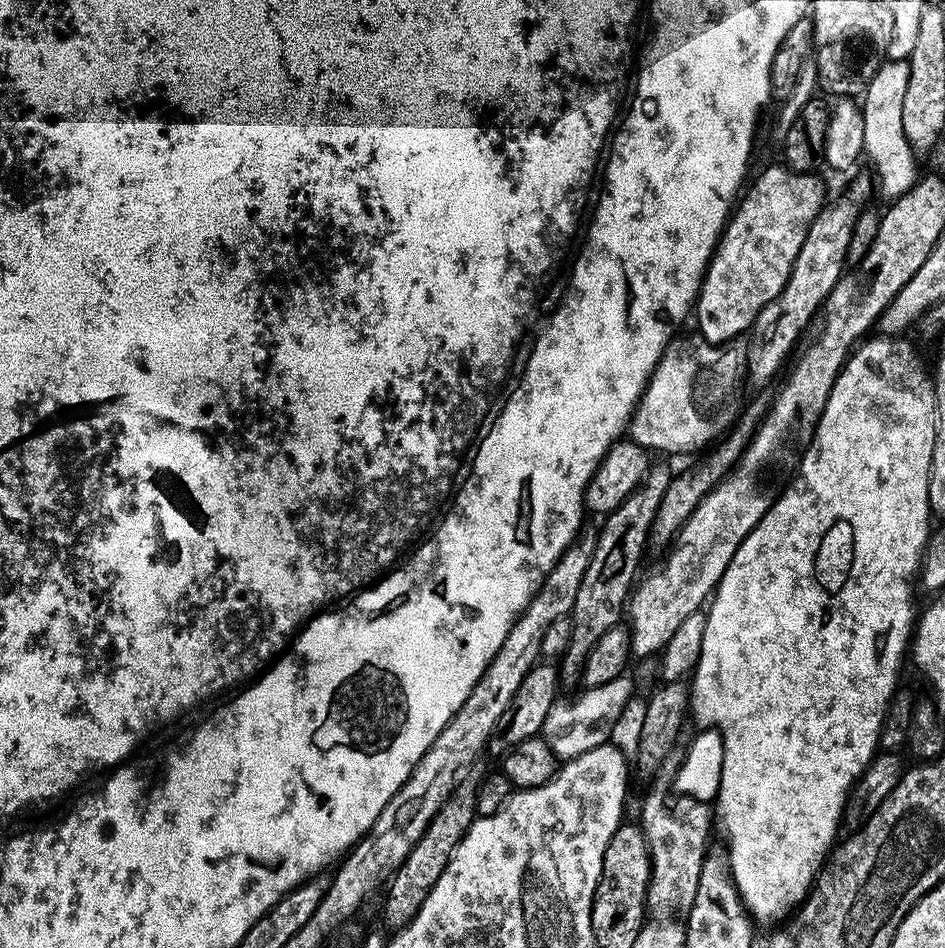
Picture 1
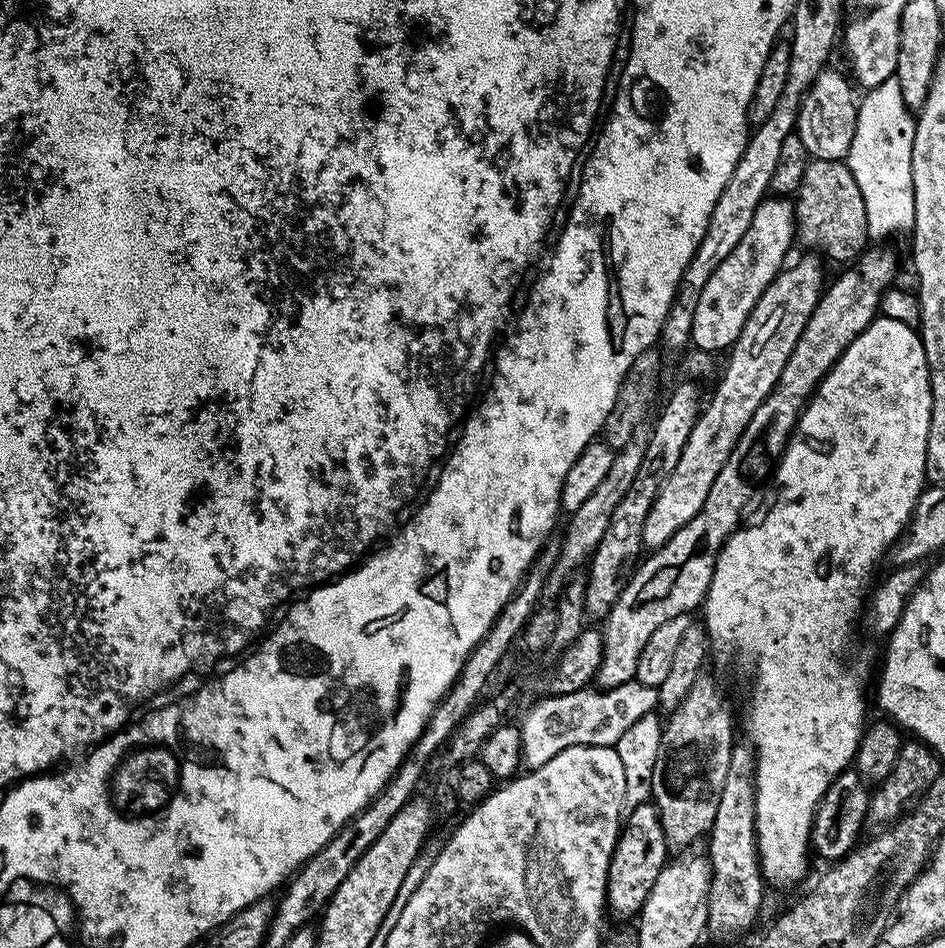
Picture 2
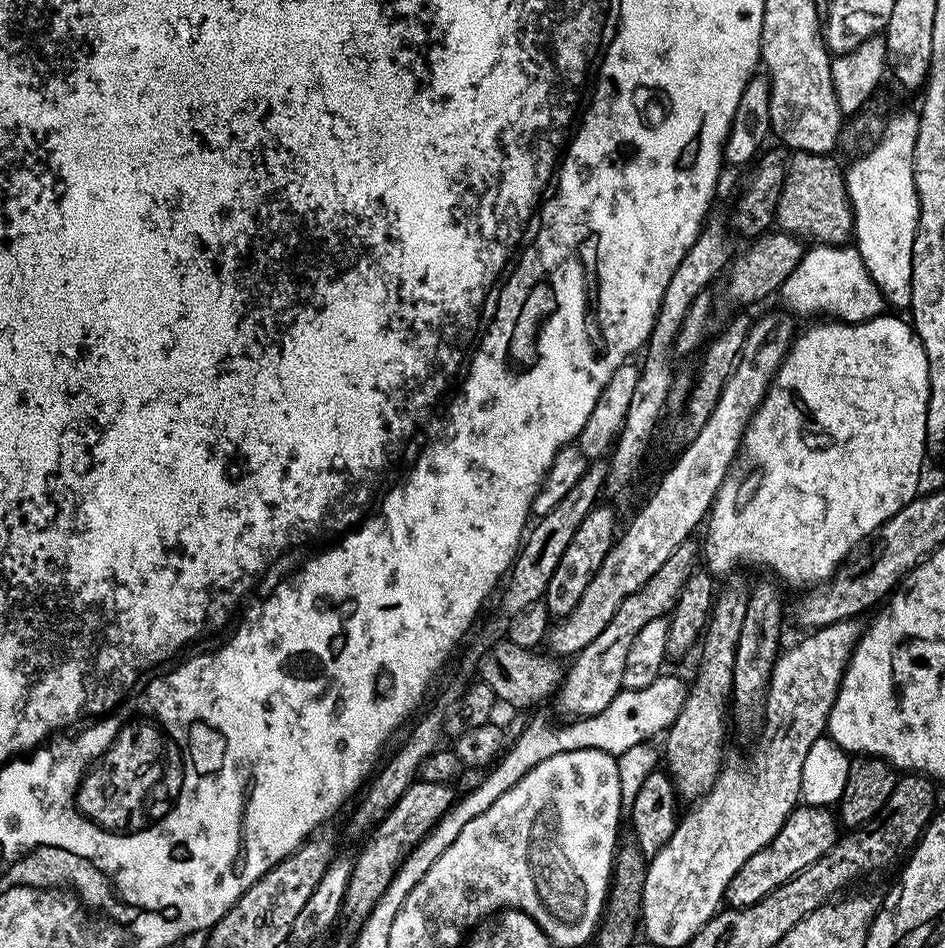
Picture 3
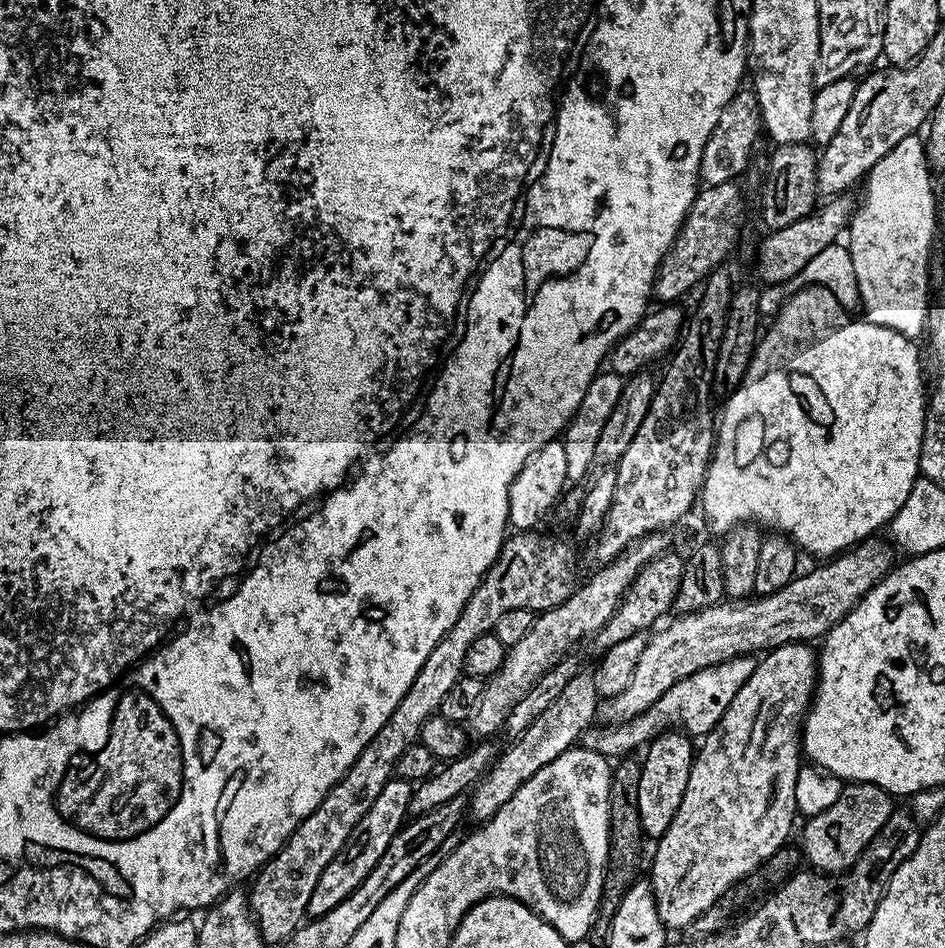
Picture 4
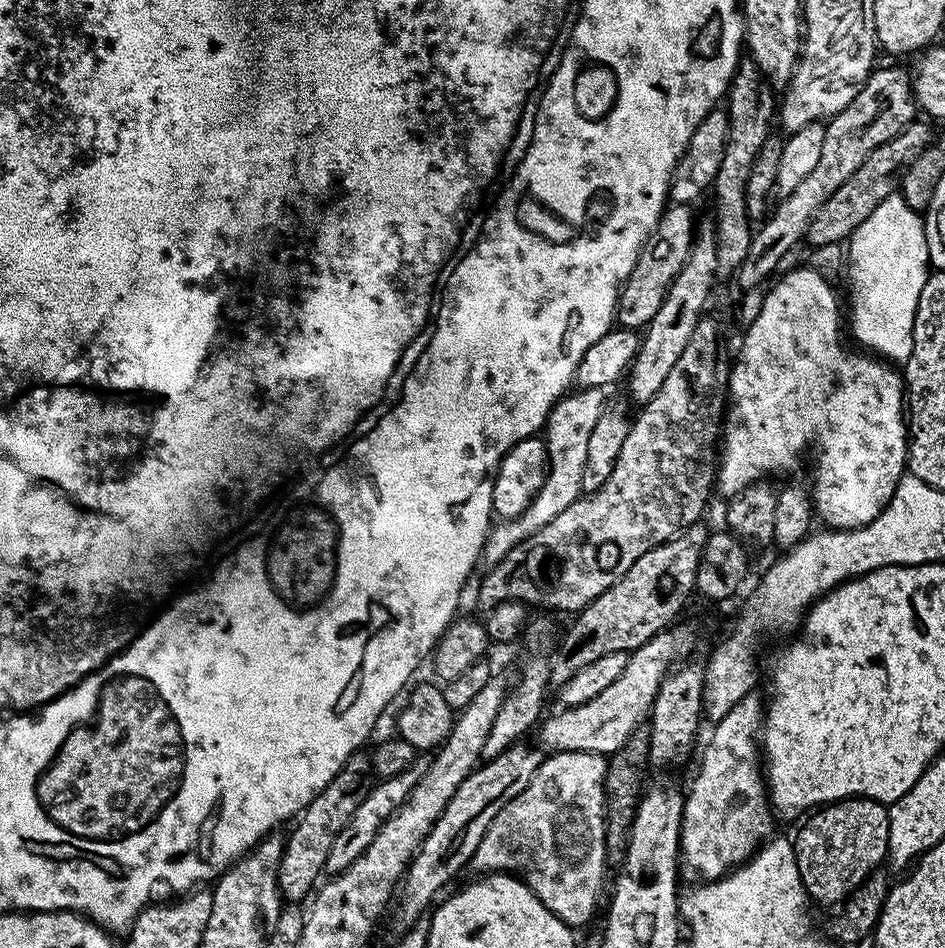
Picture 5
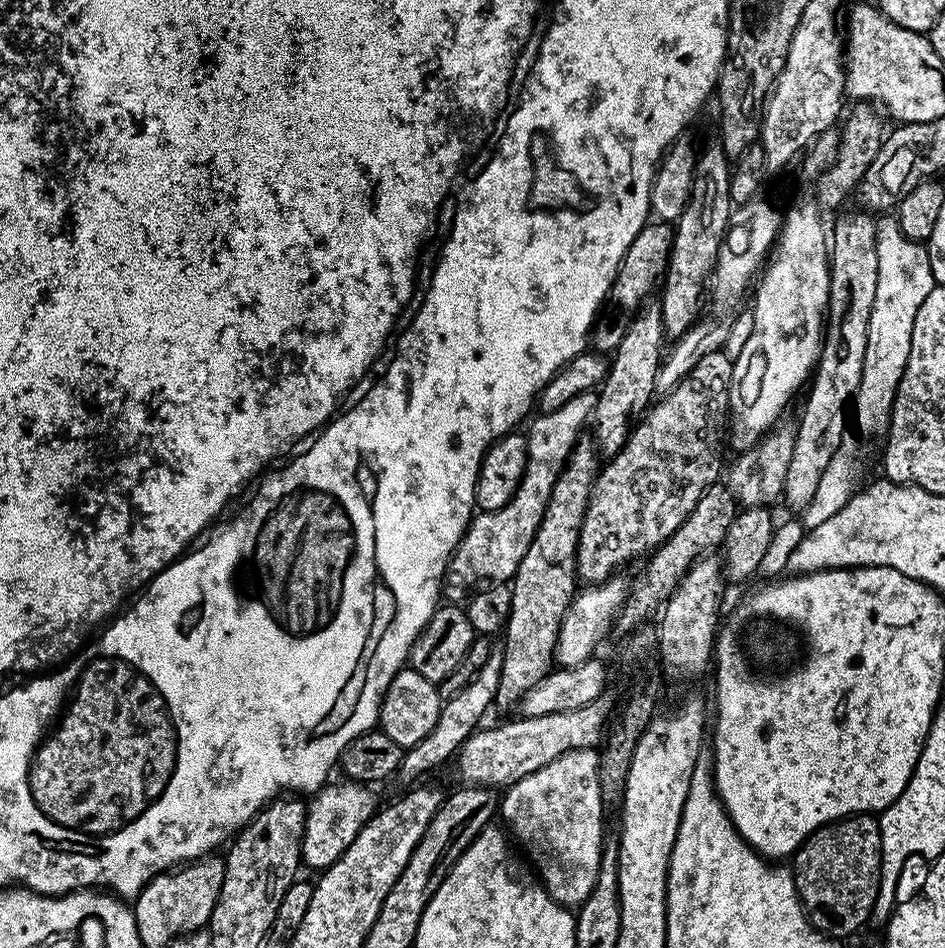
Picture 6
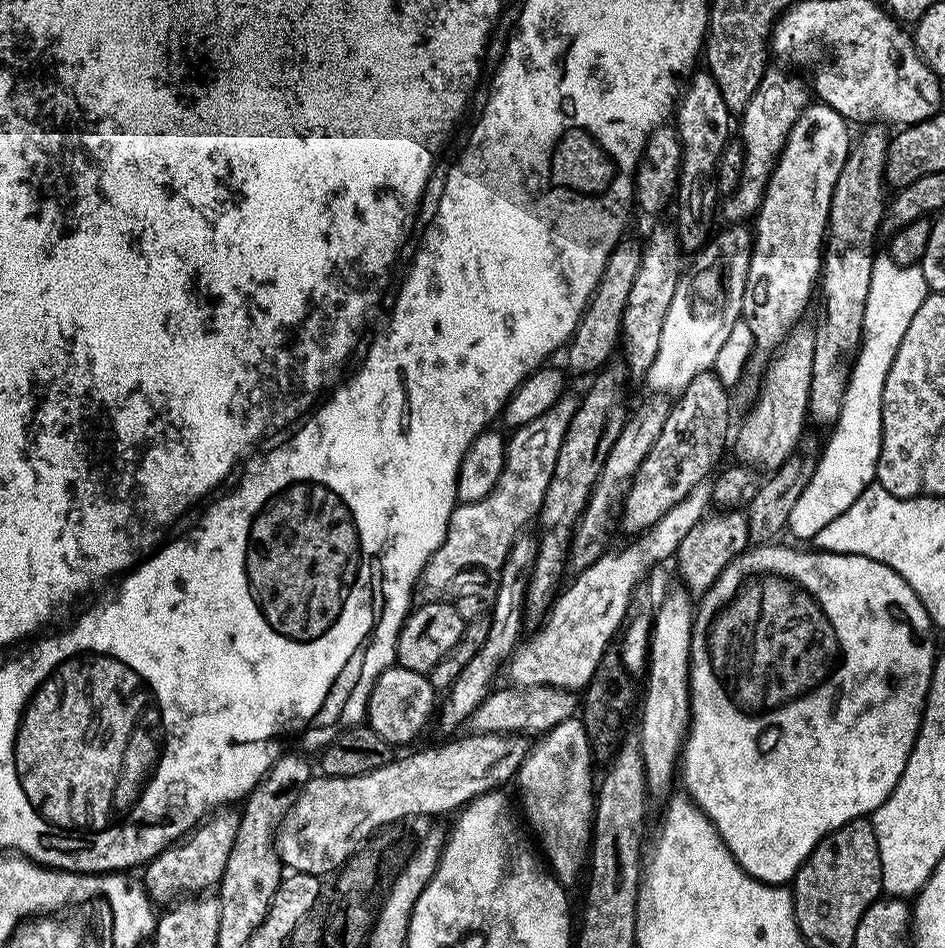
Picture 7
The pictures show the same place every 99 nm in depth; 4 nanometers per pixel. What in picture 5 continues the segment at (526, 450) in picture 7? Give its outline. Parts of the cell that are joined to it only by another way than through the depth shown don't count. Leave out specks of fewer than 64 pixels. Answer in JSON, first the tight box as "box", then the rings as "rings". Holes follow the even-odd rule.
{"box":[482,388,606,566],"rings":[[[581,388],[566,394],[552,408],[552,413],[548,415],[548,422],[542,429],[542,439],[548,451],[549,462],[546,482],[531,506],[521,516],[513,520],[500,520],[489,528],[482,553],[485,565],[491,566],[502,562],[502,558],[506,558],[506,554],[510,554],[514,546],[518,546],[523,540],[530,538],[538,530],[542,530],[546,522],[554,522],[554,518],[558,518],[558,514],[562,514],[566,506],[580,499],[582,469],[586,467],[586,449],[594,426],[604,413],[606,407],[604,395],[606,392],[603,388]]]}

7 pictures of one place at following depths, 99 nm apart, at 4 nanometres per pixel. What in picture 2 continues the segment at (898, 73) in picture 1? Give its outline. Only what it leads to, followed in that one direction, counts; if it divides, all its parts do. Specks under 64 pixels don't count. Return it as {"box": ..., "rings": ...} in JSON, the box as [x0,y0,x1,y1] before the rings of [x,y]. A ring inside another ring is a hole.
{"box":[846,78,916,238],"rings":[[[895,78],[867,89],[863,95],[856,110],[854,142],[850,142],[846,163],[854,174],[854,182],[858,182],[858,190],[866,206],[868,235],[876,238],[876,236],[892,236],[895,232],[907,233],[914,222],[914,190],[912,189],[914,174],[910,168],[916,129],[914,112],[906,102],[902,102],[902,86],[898,86]]]}

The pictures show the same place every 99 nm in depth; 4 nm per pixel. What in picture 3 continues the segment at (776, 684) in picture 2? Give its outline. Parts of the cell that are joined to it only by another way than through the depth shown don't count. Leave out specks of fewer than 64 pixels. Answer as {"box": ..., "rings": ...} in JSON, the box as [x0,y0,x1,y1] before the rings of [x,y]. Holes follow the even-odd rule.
{"box":[702,314,928,590],"rings":[[[883,314],[873,318],[873,320],[862,321],[860,324],[850,324],[843,322],[830,322],[834,324],[812,324],[804,333],[797,335],[793,339],[789,349],[788,355],[784,357],[784,361],[780,364],[780,368],[776,371],[776,377],[772,379],[772,385],[768,388],[768,392],[764,395],[764,401],[756,407],[756,412],[752,415],[751,420],[748,421],[748,428],[744,431],[744,438],[740,445],[738,453],[738,466],[733,467],[729,471],[728,476],[722,482],[722,486],[718,490],[718,494],[714,498],[712,507],[706,517],[706,529],[708,533],[704,536],[704,548],[702,544],[702,560],[706,563],[707,571],[711,572],[713,577],[728,578],[733,575],[743,564],[757,564],[760,568],[769,568],[771,575],[775,577],[781,585],[787,586],[789,584],[792,588],[800,588],[799,590],[807,590],[815,585],[823,584],[828,580],[840,563],[846,559],[851,552],[853,552],[861,540],[867,540],[872,533],[877,532],[880,527],[886,523],[891,516],[898,514],[898,510],[902,510],[909,502],[916,499],[918,489],[916,487],[920,484],[920,467],[924,464],[924,456],[926,457],[926,406],[928,405],[928,363],[926,362],[926,350],[922,350],[922,342],[918,338],[915,328],[907,319],[899,320],[896,316],[890,314]],[[756,472],[756,489],[752,492],[752,475]]]}

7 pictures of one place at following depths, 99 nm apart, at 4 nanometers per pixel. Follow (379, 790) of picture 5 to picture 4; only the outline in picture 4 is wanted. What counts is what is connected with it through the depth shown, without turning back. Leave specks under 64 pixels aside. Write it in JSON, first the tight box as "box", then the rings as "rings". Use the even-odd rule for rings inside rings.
{"box":[309,778,413,917],"rings":[[[395,778],[388,780],[386,786],[382,786],[378,798],[374,798],[374,806],[370,806],[366,814],[362,814],[358,826],[350,830],[350,838],[346,838],[342,850],[338,850],[330,866],[322,870],[322,878],[318,878],[318,886],[314,886],[314,894],[310,894],[309,917],[324,916],[330,910],[334,910],[338,902],[350,898],[350,894],[354,894],[358,886],[362,886],[366,874],[370,874],[370,870],[378,866],[378,858],[386,854],[386,846],[390,846],[390,838],[394,838],[394,834],[398,834],[398,830],[404,827],[409,819],[412,789],[413,785],[409,781]]]}

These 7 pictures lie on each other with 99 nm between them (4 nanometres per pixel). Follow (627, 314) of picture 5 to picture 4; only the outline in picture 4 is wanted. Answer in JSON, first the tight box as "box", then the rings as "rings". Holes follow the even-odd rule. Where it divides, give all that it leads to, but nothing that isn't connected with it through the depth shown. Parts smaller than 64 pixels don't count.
{"box":[655,182,744,302],"rings":[[[722,182],[718,186],[701,187],[697,191],[694,202],[682,222],[680,232],[677,234],[675,242],[672,243],[672,249],[664,255],[660,269],[656,271],[655,299],[660,299],[660,302],[683,301],[683,296],[692,287],[695,289],[711,272],[716,271],[725,263],[724,259],[731,254],[740,240],[740,223],[744,220],[743,214],[740,213],[740,188],[738,185],[739,183],[736,182]]]}

